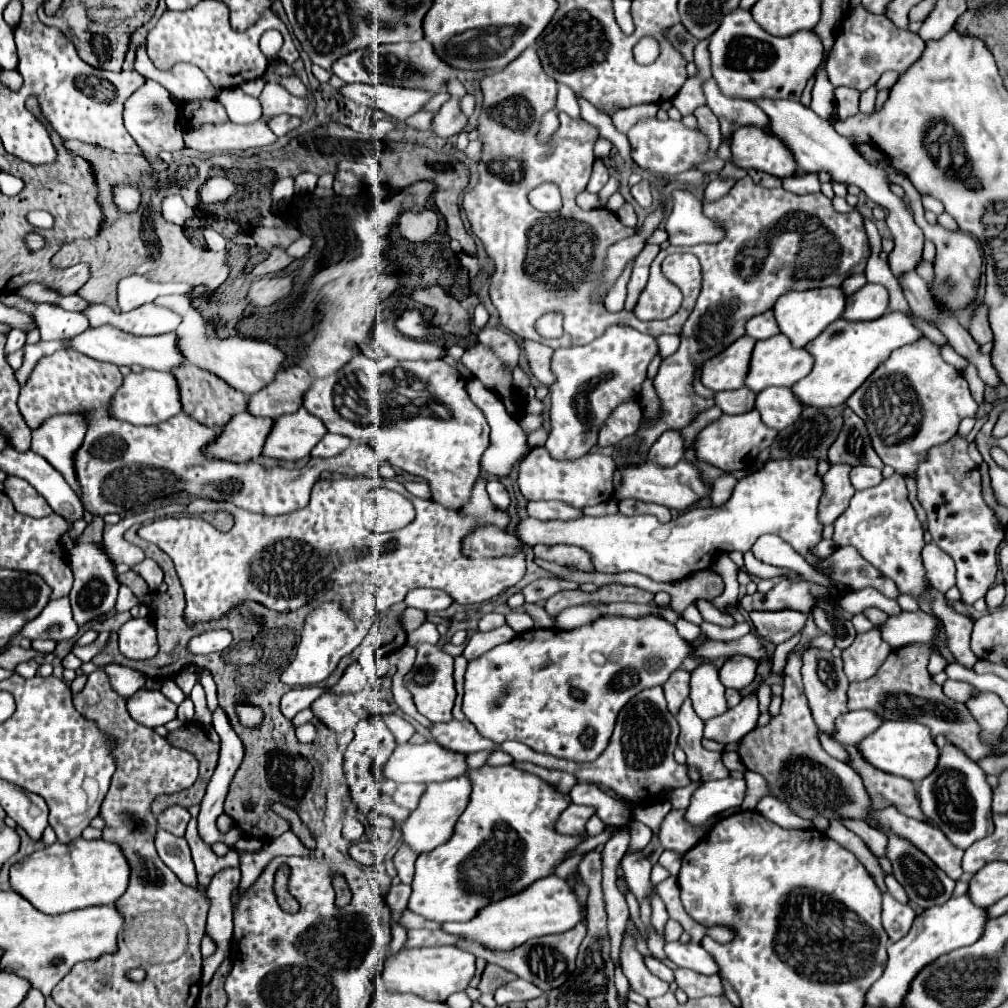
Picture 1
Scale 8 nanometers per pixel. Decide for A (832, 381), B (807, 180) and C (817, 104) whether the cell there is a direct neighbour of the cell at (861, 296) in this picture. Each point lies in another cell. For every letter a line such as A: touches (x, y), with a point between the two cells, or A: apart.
A: touches (865, 319)
B: apart
C: apart

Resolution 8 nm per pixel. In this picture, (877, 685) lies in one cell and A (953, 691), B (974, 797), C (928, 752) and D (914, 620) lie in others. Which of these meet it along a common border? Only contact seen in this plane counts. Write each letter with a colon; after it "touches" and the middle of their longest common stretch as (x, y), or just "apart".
A: touches (949, 696)
B: touches (963, 750)
C: touches (915, 721)
D: touches (911, 644)

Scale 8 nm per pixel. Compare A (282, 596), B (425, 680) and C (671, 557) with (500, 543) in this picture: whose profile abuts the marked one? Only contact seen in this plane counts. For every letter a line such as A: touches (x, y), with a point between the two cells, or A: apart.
A: touches (486, 557)
B: apart
C: touches (519, 538)

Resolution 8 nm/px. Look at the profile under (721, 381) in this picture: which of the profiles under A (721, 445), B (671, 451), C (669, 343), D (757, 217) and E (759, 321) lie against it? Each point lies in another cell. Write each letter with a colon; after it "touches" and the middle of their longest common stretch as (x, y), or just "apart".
A: apart
B: apart
C: apart
D: touches (721, 352)
E: touches (751, 336)

